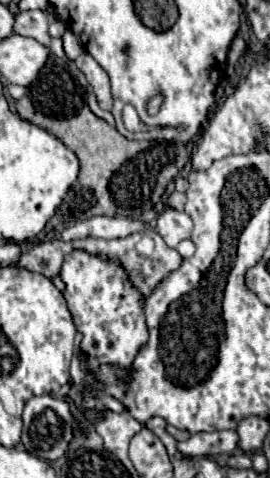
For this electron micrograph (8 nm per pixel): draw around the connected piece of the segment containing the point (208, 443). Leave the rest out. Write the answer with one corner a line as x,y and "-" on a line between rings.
236,430
220,432
198,432
192,434
186,442
178,442
178,450
184,456
216,456
230,454
238,446

